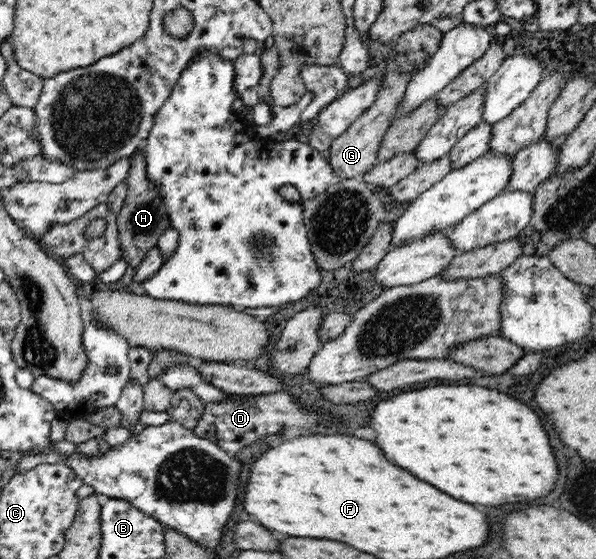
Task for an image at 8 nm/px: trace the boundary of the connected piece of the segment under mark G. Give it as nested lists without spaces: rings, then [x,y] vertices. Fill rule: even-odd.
[[[418,23],[410,31],[404,31],[396,39],[394,58],[389,61],[386,67],[386,73],[383,75],[383,88],[375,99],[376,103],[348,126],[346,132],[331,141],[327,159],[338,181],[361,178],[364,173],[367,173],[376,165],[382,139],[393,122],[393,116],[396,114],[399,104],[402,102],[408,81],[413,75],[416,75],[418,70],[424,69],[424,66],[432,59],[436,50],[440,47],[442,36],[443,32],[436,27],[426,23]]]

